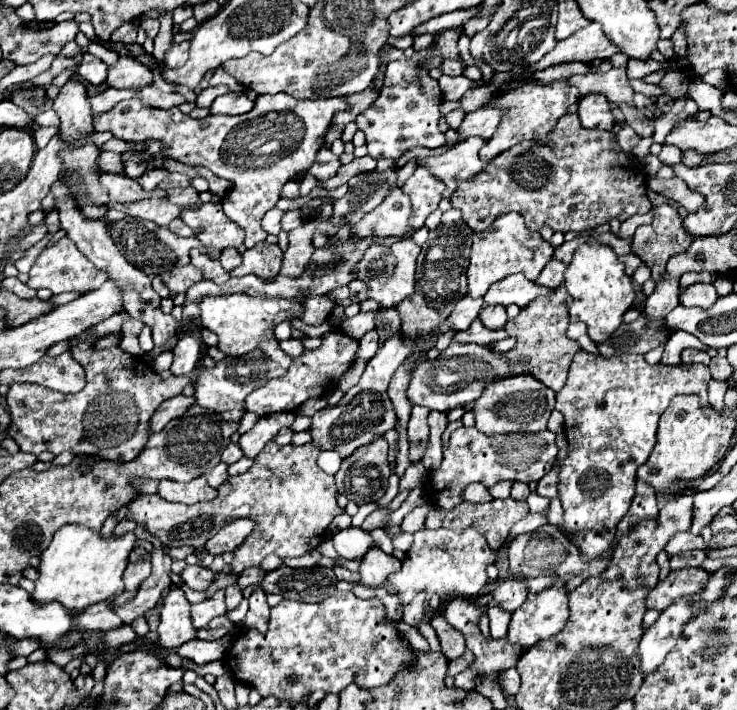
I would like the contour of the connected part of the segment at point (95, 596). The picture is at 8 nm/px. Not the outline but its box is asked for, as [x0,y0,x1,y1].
[32,524,134,612]

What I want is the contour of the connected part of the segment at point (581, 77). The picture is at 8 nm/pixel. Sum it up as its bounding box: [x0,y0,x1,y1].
[570,68,634,104]

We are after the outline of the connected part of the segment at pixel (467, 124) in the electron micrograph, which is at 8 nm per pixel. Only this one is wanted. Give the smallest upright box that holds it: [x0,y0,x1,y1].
[458,106,502,140]

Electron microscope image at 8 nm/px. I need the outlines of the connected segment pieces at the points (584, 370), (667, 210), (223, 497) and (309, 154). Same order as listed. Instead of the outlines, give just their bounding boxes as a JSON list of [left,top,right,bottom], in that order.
[[556,350,710,562],[632,204,694,282],[126,442,344,576],[94,92,344,248]]

